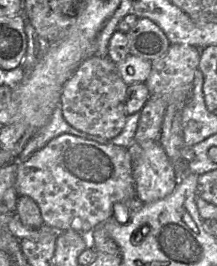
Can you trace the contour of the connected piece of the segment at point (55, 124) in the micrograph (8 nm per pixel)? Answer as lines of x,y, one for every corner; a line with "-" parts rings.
57,106
49,121
43,127
36,130
34,135
27,141
22,152
19,154
17,161
25,161
34,152
43,148
50,140
61,134
70,134
102,144
109,142
100,136
89,135
70,126
63,118
61,107

